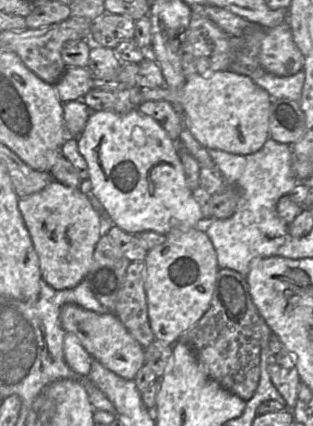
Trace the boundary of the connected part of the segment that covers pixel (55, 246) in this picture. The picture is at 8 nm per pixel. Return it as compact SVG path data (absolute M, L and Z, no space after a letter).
M53 179L42 190L19 198L18 209L39 258L41 278L53 289L70 289L89 272L95 246L102 234L102 216L80 189Z

